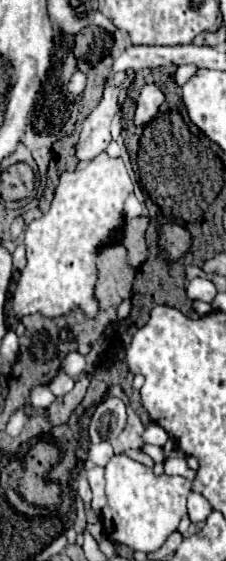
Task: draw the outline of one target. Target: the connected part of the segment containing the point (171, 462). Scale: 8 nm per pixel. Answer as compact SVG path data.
M167 458L165 472L169 472L169 474L179 474L179 476L189 478L189 480L195 480L195 476L197 476L197 472L191 470L185 460L177 460L177 458Z

